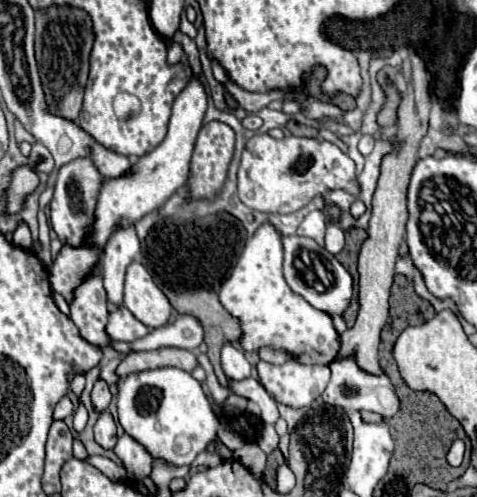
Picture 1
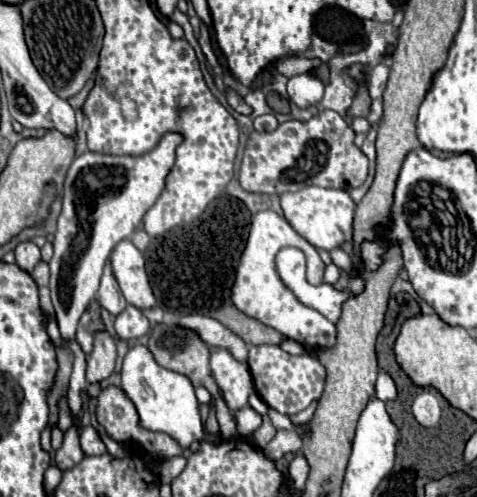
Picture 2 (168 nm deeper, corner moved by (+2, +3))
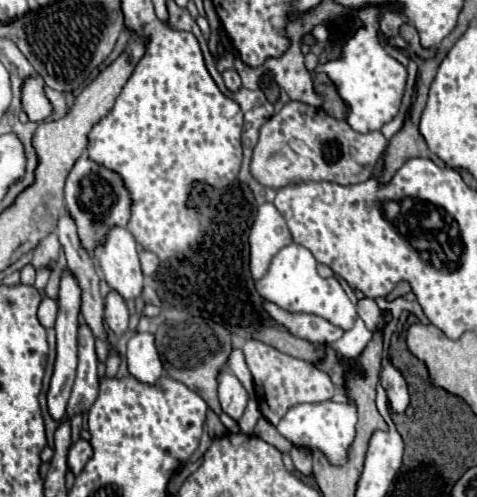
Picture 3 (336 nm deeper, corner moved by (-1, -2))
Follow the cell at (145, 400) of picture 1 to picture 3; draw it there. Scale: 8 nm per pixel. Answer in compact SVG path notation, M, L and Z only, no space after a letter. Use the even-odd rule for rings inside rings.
M133 333L133 337L127 343L127 363L129 373L135 375L141 383L155 383L161 377L163 367L159 361L153 333Z

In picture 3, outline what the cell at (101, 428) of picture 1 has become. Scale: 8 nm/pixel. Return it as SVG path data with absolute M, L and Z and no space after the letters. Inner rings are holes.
M77 441L75 445L71 445L67 455L67 465L73 475L79 475L89 459L91 459L91 445L87 441Z

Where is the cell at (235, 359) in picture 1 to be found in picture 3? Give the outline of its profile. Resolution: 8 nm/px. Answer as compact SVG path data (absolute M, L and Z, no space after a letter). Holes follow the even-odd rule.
M229 369L221 371L221 375L219 375L219 401L221 401L223 411L231 419L239 419L249 401L247 391L243 389L239 379Z

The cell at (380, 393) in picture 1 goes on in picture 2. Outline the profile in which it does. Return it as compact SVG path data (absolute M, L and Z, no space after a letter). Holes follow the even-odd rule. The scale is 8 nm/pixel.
M382 370L378 380L376 380L376 392L374 392L374 398L382 400L382 402L388 402L388 400L394 400L396 398L396 386L392 382L392 378Z

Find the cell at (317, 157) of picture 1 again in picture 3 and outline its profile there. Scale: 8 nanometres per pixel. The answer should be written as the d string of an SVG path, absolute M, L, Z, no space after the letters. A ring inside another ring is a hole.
M287 101L279 113L269 117L261 131L259 131L259 143L253 151L251 159L251 173L253 177L265 185L265 187L285 187L287 183L303 183L303 181L331 181L339 185L355 185L363 183L373 175L375 163L383 157L387 149L387 139L381 135L381 131L371 133L355 133L345 121L337 121L335 117L329 117L321 109L305 105L301 101Z

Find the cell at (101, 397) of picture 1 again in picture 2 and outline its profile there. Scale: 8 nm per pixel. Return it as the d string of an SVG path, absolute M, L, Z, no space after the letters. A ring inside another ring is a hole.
M100 332L94 338L94 350L88 356L88 368L86 368L86 380L90 384L102 384L112 372L114 372L114 360L116 360L116 342L108 332Z

